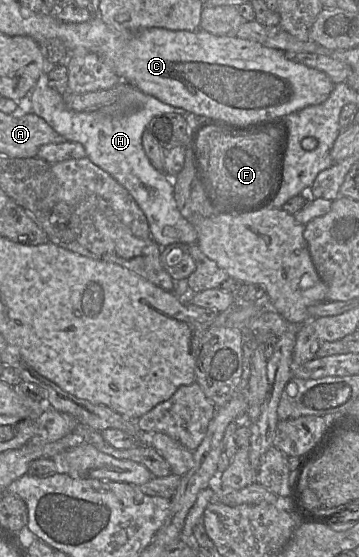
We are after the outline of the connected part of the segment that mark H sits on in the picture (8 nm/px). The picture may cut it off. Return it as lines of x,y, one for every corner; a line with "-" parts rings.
44,73
39,78
29,96
20,104
21,109
28,109
30,112
43,118
58,134
63,136
66,141
78,142
84,146
87,158
102,170
109,173
134,198
146,216
151,238
161,248
165,248
166,246
175,243
197,243
197,232
195,228
182,216
177,207
177,203
174,198
173,178
171,180
167,174
157,170
151,164
145,154
142,144
143,133
147,130
147,126
153,118
167,113
177,113
186,117
189,112
182,108
166,104
153,96
141,92
135,87
131,87
130,90
126,90
124,96
122,96
116,103
119,104
119,106
128,106
130,111
122,115
110,115
108,113
103,113
101,110
91,112
73,111
66,106
63,96
49,86
47,74

